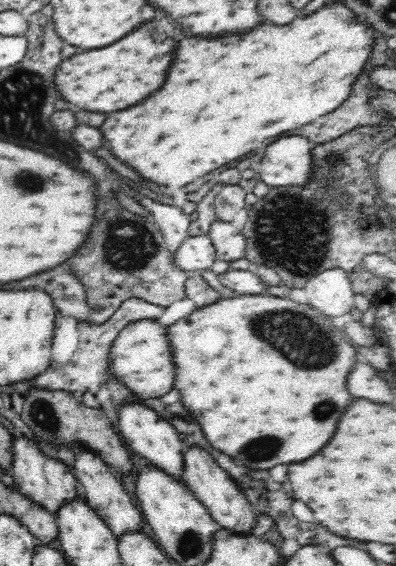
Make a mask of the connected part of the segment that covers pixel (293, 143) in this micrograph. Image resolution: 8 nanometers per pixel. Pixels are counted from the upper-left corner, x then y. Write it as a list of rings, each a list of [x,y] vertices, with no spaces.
[[[302,136],[271,140],[256,164],[257,179],[270,187],[306,185],[312,176],[312,152],[316,145]]]

